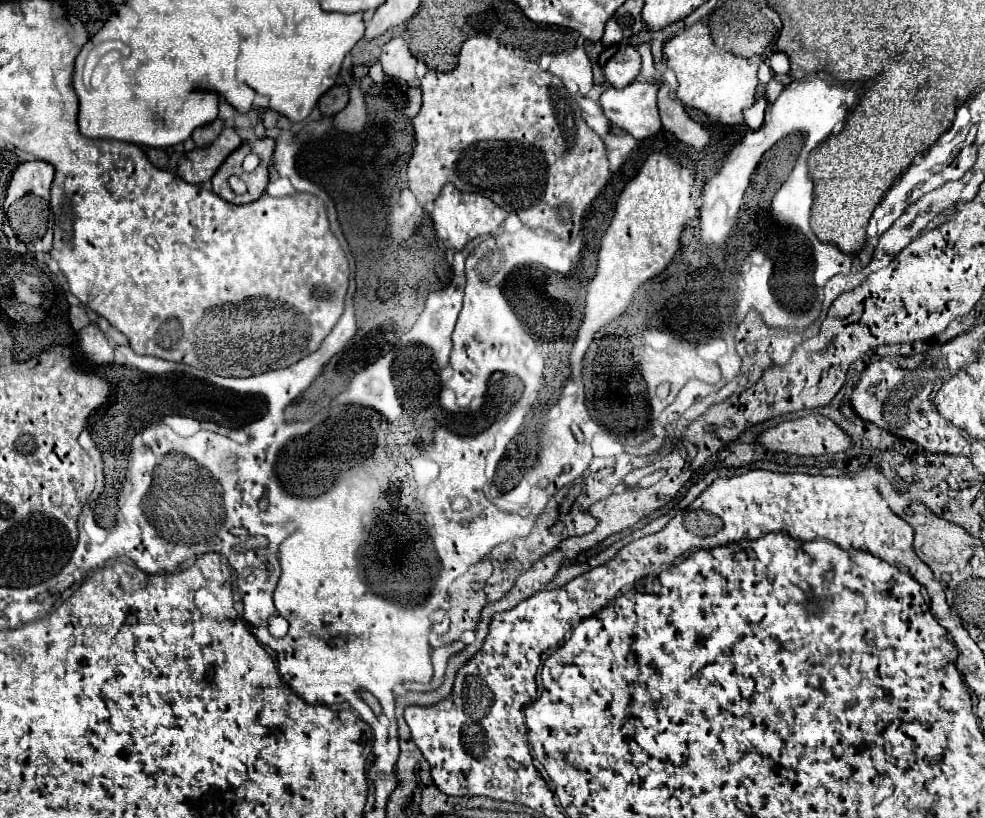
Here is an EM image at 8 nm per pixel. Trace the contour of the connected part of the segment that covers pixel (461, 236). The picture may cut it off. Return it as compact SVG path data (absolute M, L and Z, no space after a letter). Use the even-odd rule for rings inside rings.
M452 184L442 188L440 196L434 200L434 210L432 210L434 228L436 228L438 238L444 242L446 248L454 248L454 250L462 250L476 236L494 232L504 222L506 216L508 212L504 212L490 198L482 194L474 194L474 192L460 192Z

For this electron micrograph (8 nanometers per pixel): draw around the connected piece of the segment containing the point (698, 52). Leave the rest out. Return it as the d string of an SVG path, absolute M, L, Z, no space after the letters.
M702 18L702 22L692 24L690 28L672 36L664 44L664 58L668 60L666 62L668 68L676 72L676 78L678 78L676 98L684 106L702 110L708 118L720 124L728 124L728 126L744 124L742 110L750 108L756 100L754 98L756 84L758 84L756 72L764 56L742 58L716 46L710 26L708 26L708 18Z

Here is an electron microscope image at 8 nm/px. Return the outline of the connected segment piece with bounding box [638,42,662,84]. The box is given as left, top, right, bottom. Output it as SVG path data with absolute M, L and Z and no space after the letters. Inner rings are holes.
M644 42L638 46L640 54L642 54L642 76L650 82L650 84L656 84L662 80L662 74L656 72L654 68L654 62L652 62L652 52L650 52L650 44Z

